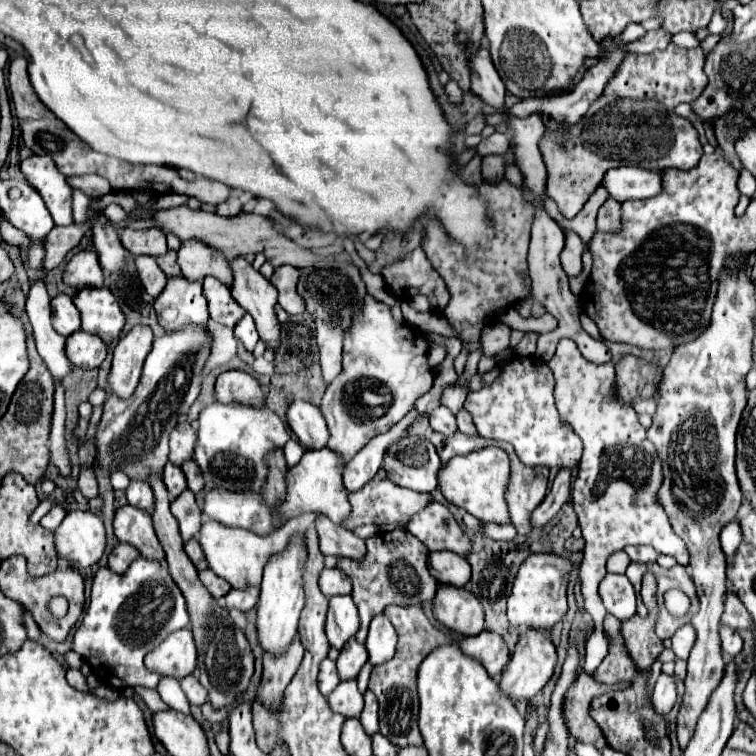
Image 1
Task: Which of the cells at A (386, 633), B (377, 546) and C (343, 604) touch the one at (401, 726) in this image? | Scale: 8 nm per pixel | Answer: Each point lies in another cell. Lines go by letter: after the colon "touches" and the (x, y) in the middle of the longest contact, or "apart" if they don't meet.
A: touches (396, 640)
B: touches (411, 605)
C: apart

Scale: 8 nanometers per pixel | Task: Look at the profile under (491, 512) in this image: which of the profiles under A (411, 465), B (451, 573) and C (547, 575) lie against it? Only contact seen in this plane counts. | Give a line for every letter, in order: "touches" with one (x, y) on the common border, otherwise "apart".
A: touches (437, 476)
B: apart
C: apart

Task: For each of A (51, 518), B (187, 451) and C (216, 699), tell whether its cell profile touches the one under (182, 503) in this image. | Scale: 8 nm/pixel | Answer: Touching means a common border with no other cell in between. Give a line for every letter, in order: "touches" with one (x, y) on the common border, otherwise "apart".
A: apart
B: apart
C: touches (177, 522)

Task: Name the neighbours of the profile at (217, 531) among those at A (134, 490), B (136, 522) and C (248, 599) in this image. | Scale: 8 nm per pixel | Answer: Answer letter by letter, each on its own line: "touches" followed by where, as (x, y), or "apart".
A: apart
B: apart
C: touches (246, 586)

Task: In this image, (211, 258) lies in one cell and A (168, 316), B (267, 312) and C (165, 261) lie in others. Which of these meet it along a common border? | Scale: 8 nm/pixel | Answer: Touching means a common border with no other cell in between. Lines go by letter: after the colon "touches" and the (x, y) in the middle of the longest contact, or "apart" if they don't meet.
A: touches (191, 280)
B: touches (231, 274)
C: touches (178, 264)

